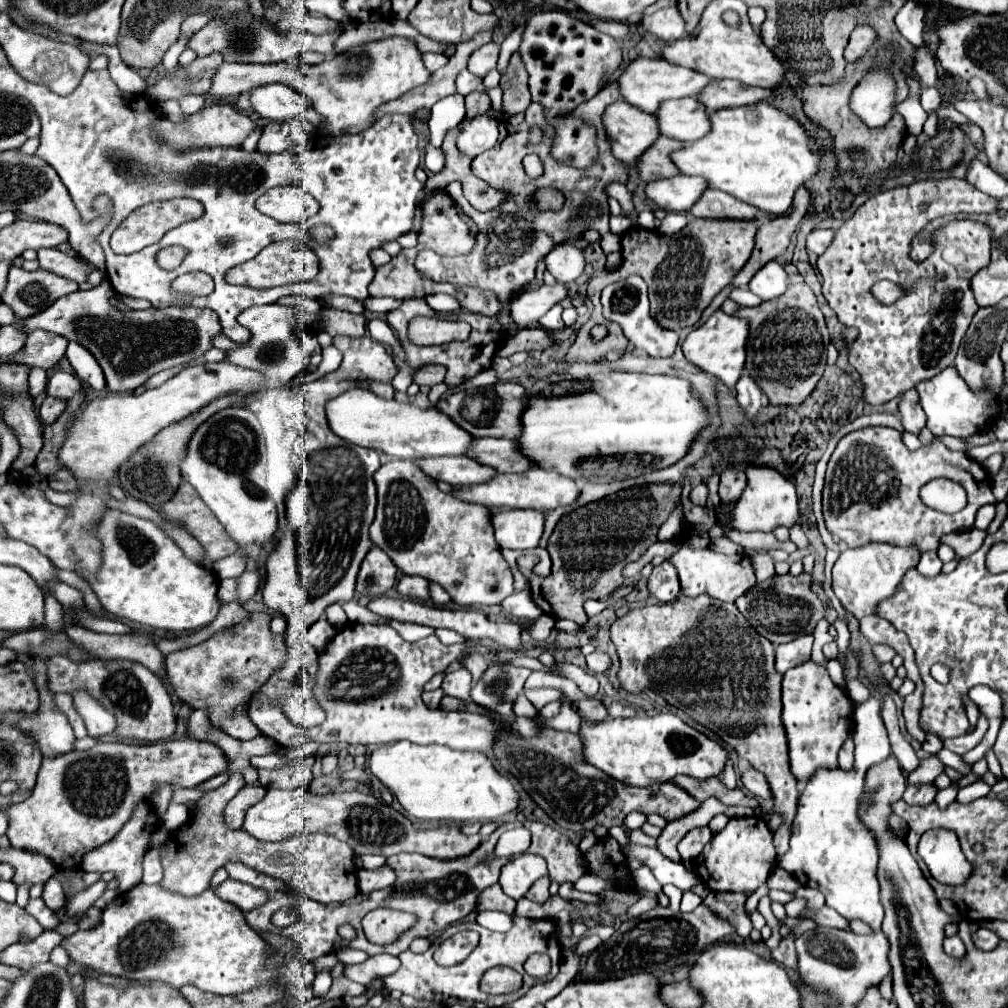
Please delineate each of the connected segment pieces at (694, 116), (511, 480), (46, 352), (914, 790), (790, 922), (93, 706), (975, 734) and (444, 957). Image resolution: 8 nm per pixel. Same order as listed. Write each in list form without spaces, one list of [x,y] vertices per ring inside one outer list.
[[[679,98],[667,100],[657,112],[661,134],[681,140],[695,142],[711,130],[711,112],[697,98]]]
[[[531,468],[521,474],[499,474],[489,484],[477,484],[473,488],[457,488],[457,498],[469,500],[473,504],[483,506],[499,506],[499,508],[533,508],[539,512],[547,512],[559,506],[573,504],[579,498],[579,488],[573,478],[561,476],[557,472],[547,472],[541,468]]]
[[[35,330],[27,336],[25,346],[13,356],[11,362],[25,366],[39,366],[43,370],[53,368],[67,350],[67,340],[63,336],[53,336],[51,332]]]
[[[921,784],[921,786],[907,786],[903,794],[903,802],[909,806],[929,806],[937,794],[935,784]]]
[[[788,916],[780,923],[780,926],[788,926],[795,930],[796,937],[799,937],[807,930],[814,930],[816,928],[816,924],[810,919],[792,918]]]
[[[77,692],[73,694],[77,712],[83,716],[85,726],[87,726],[87,734],[91,738],[101,738],[101,736],[109,736],[115,728],[115,720],[109,712],[105,712],[105,708],[101,708],[101,704],[97,704],[87,692]]]
[[[975,730],[971,733],[962,735],[956,738],[941,738],[941,742],[943,743],[943,747],[957,753],[959,755],[965,754],[969,750],[972,750],[981,742],[983,736],[986,732],[979,732],[979,730]]]
[[[467,930],[465,932],[457,932],[457,934],[453,934],[451,938],[443,940],[437,946],[433,958],[441,966],[459,964],[473,952],[473,948],[477,946],[477,940],[479,940],[477,932],[467,932]]]

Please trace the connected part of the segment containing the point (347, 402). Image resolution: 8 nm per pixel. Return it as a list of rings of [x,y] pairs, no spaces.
[[[349,390],[327,404],[327,420],[337,436],[345,442],[373,448],[389,456],[413,460],[423,456],[459,456],[469,450],[473,436],[457,426],[439,408],[421,410],[413,404],[403,404],[395,400],[383,400],[369,390]]]

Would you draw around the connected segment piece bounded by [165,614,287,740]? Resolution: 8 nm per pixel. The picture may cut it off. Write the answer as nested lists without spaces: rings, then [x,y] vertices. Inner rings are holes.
[[[251,614],[249,620],[219,630],[199,646],[165,656],[167,680],[175,694],[193,708],[211,710],[209,720],[239,740],[251,740],[261,734],[241,706],[245,706],[251,692],[265,684],[265,680],[269,680],[271,674],[285,662],[287,648],[283,634],[273,634],[269,630],[269,622],[271,616],[267,614]]]

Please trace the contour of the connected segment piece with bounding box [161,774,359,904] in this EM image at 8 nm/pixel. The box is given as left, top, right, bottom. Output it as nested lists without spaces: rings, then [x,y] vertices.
[[[233,774],[229,782],[219,786],[217,790],[203,794],[197,800],[195,816],[191,816],[181,828],[169,832],[161,850],[161,864],[165,870],[165,876],[161,880],[163,888],[169,888],[183,896],[197,896],[205,888],[209,888],[215,870],[223,868],[227,862],[241,862],[257,872],[283,880],[285,884],[303,892],[307,898],[323,904],[345,902],[359,894],[355,854],[347,844],[341,844],[341,840],[327,834],[313,834],[291,836],[289,840],[281,842],[261,842],[249,836],[245,830],[227,828],[223,822],[223,810],[243,786],[243,776]]]

